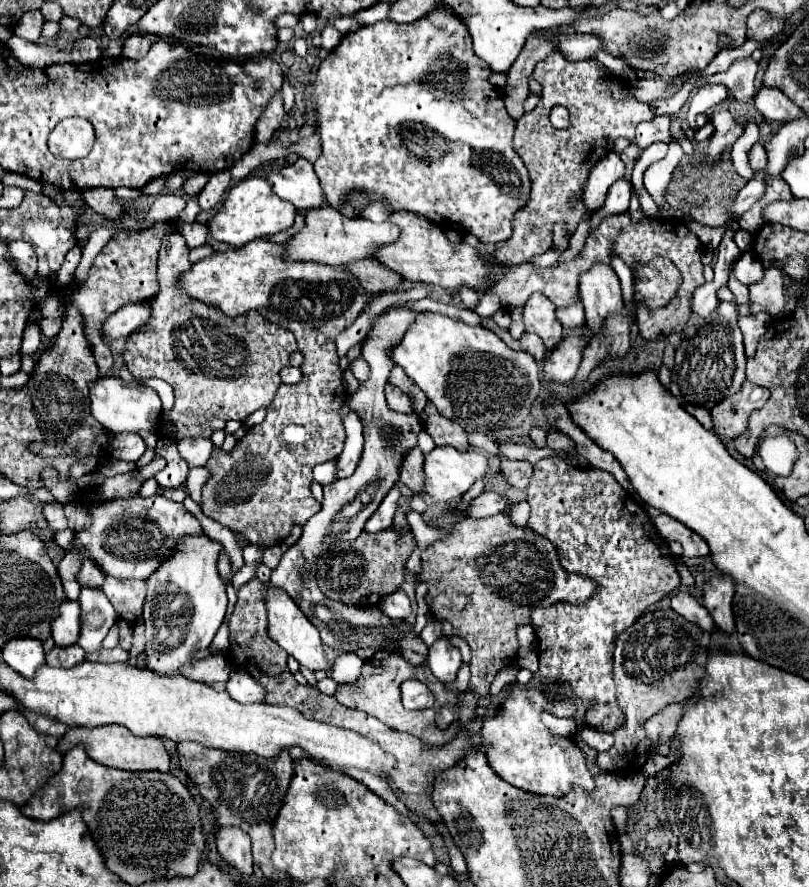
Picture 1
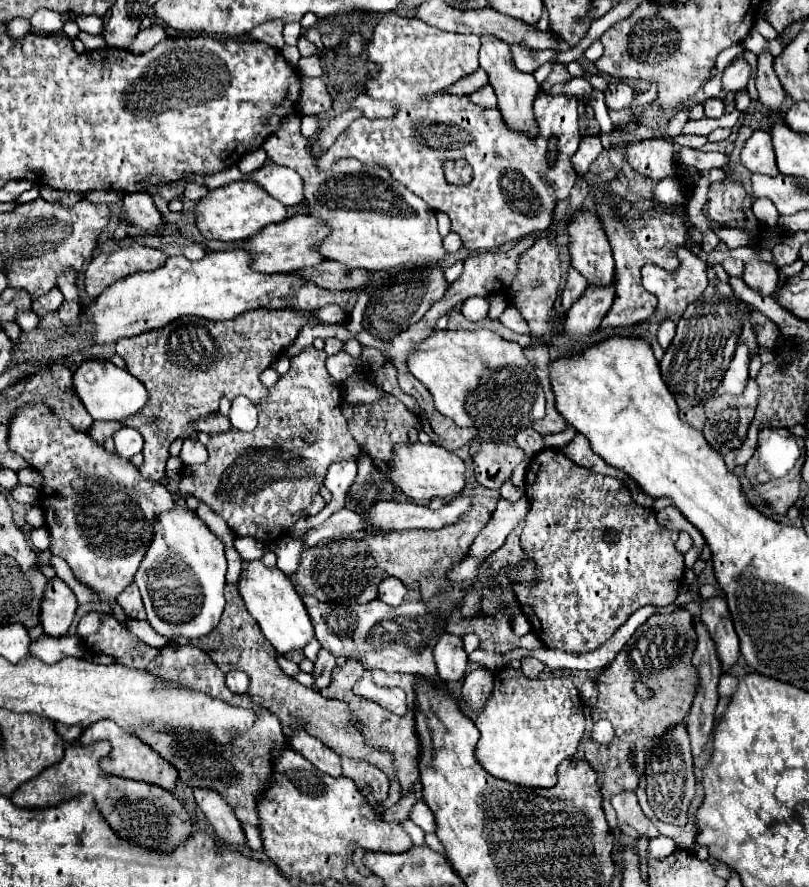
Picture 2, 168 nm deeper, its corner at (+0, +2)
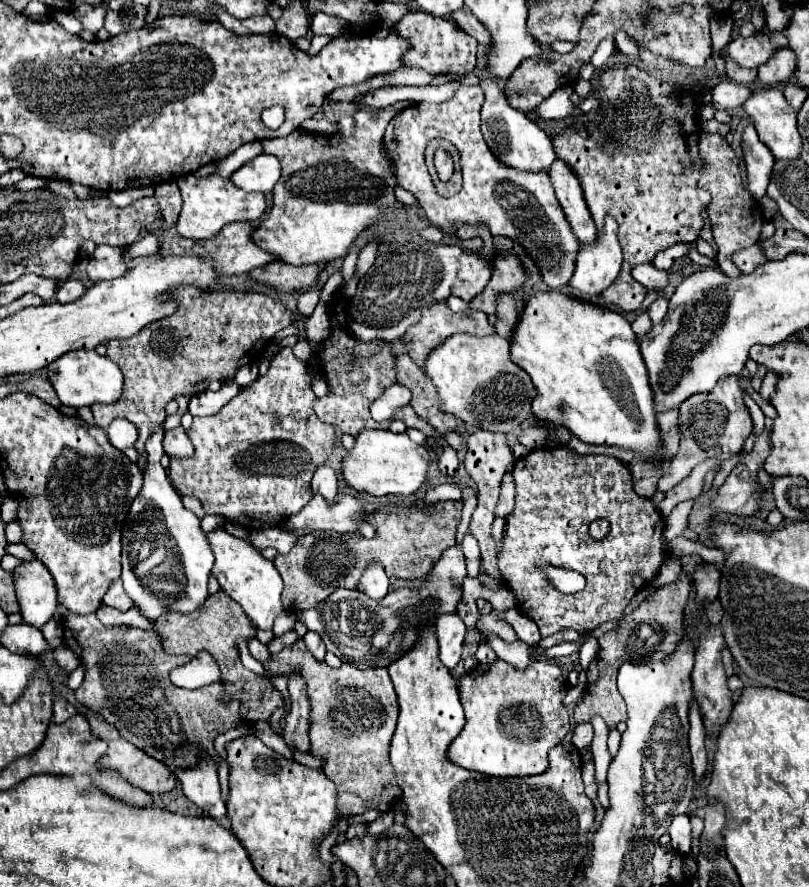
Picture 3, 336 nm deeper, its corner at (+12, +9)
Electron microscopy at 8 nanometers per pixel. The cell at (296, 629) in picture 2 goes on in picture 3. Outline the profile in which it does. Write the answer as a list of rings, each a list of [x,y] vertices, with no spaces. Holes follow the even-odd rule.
[[[215,528],[207,534],[207,540],[211,544],[215,564],[213,564],[213,576],[217,578],[221,590],[231,596],[237,604],[241,604],[243,612],[249,616],[249,620],[261,628],[271,630],[273,620],[283,612],[281,606],[281,592],[283,592],[283,580],[279,572],[275,570],[273,562],[267,560],[259,550],[255,550],[247,540],[235,538],[223,528]]]

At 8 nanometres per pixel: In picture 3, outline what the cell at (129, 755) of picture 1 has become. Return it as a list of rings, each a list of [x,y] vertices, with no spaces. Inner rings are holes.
[[[91,716],[89,722],[91,722],[91,732],[97,738],[101,738],[101,740],[105,740],[109,744],[107,754],[101,758],[101,766],[117,770],[127,782],[131,782],[133,786],[137,786],[137,788],[141,788],[141,790],[145,790],[149,794],[163,794],[163,792],[171,792],[175,788],[177,778],[173,776],[173,772],[165,764],[159,764],[159,760],[155,760],[155,758],[147,756],[143,750],[131,746],[127,740],[121,738],[121,734],[117,732],[117,728],[115,726],[111,728],[111,724],[107,724],[103,718]]]

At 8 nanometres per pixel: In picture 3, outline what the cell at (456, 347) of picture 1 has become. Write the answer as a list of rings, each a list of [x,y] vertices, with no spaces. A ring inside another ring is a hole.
[[[453,334],[449,340],[445,340],[427,358],[427,364],[425,364],[425,374],[437,386],[441,408],[475,428],[491,430],[491,432],[511,432],[519,428],[525,420],[531,420],[533,418],[531,402],[537,396],[537,390],[529,374],[511,362],[509,346],[511,346],[509,340],[503,340],[499,334],[491,334],[487,338],[477,338],[471,334]]]

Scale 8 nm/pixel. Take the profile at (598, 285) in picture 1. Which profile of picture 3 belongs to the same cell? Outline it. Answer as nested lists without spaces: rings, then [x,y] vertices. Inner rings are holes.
[[[555,160],[555,164],[549,170],[551,176],[551,184],[555,188],[557,200],[563,206],[563,212],[575,232],[575,236],[579,236],[579,242],[593,242],[597,236],[597,228],[595,222],[591,220],[591,212],[587,208],[587,202],[583,200],[583,188],[579,184],[579,178],[575,176],[575,172],[571,172],[571,168],[567,168],[567,164],[563,164],[563,160]]]

